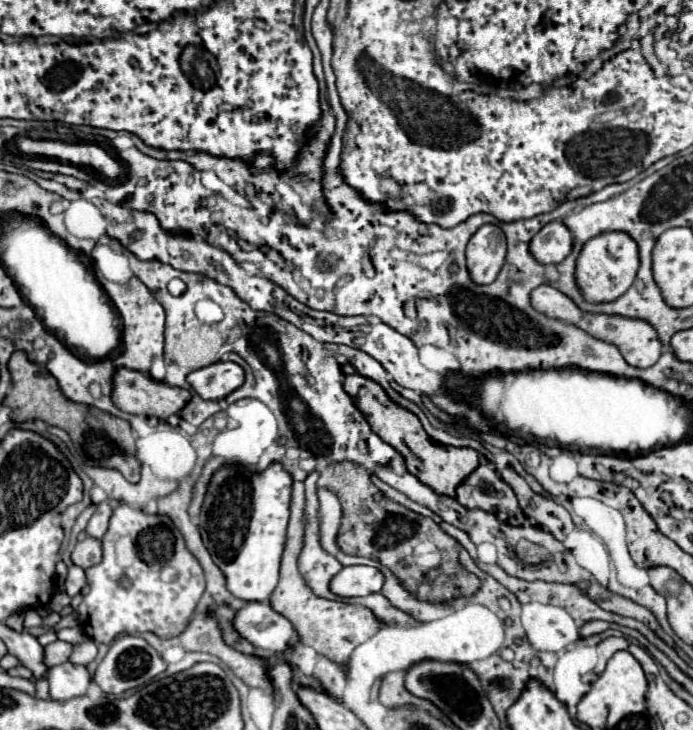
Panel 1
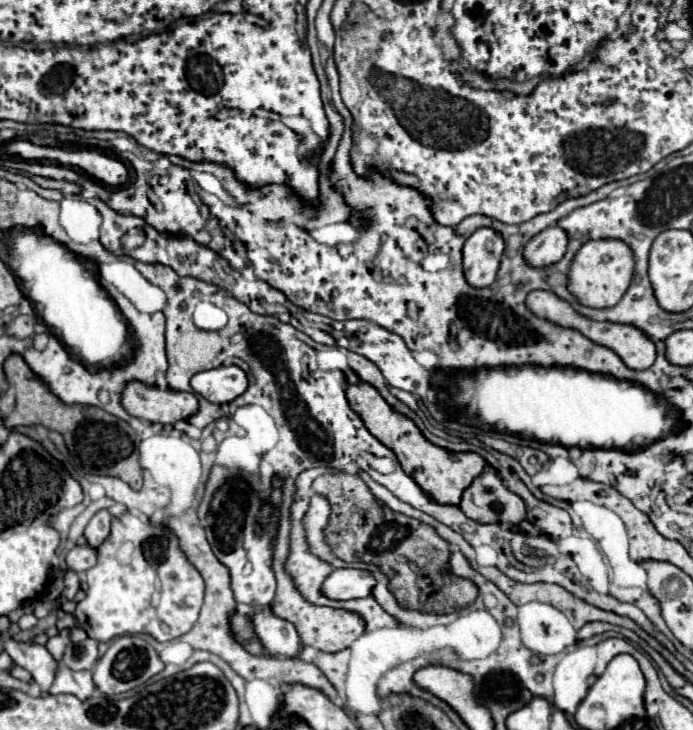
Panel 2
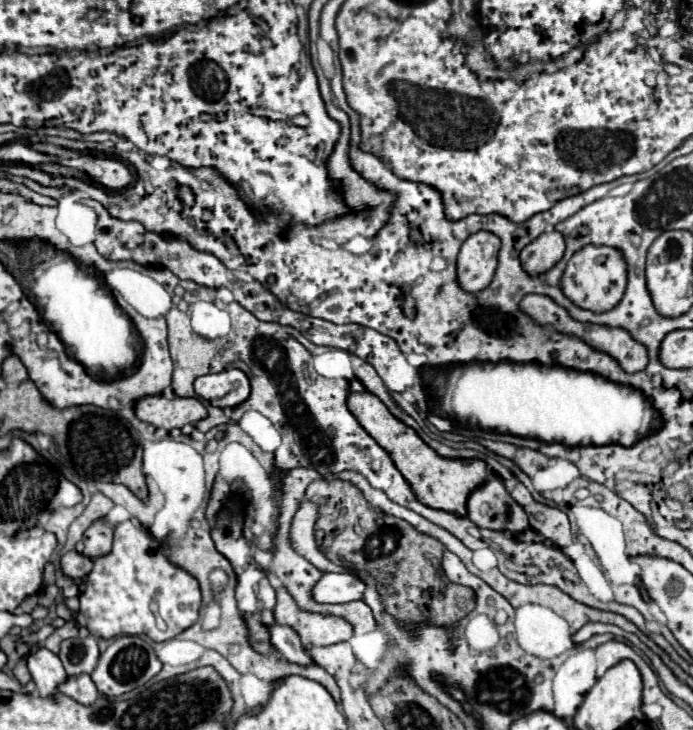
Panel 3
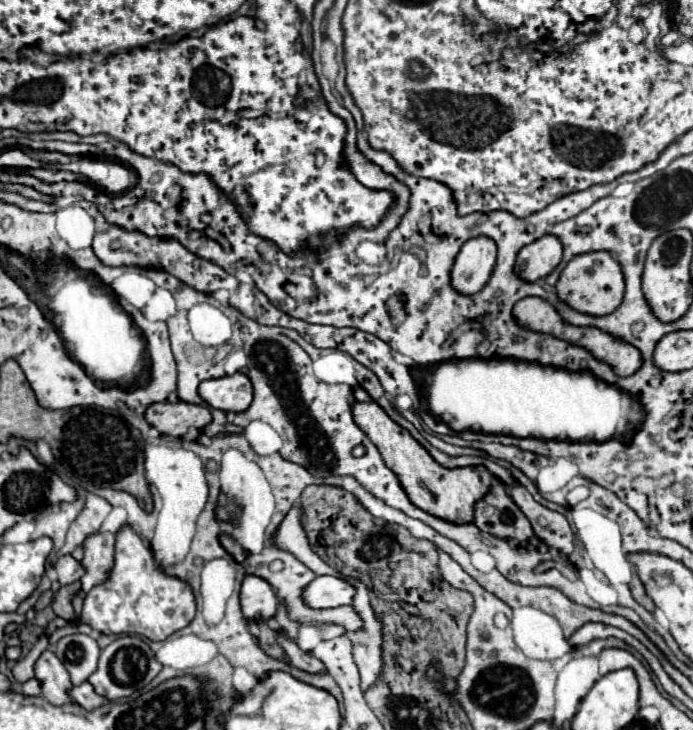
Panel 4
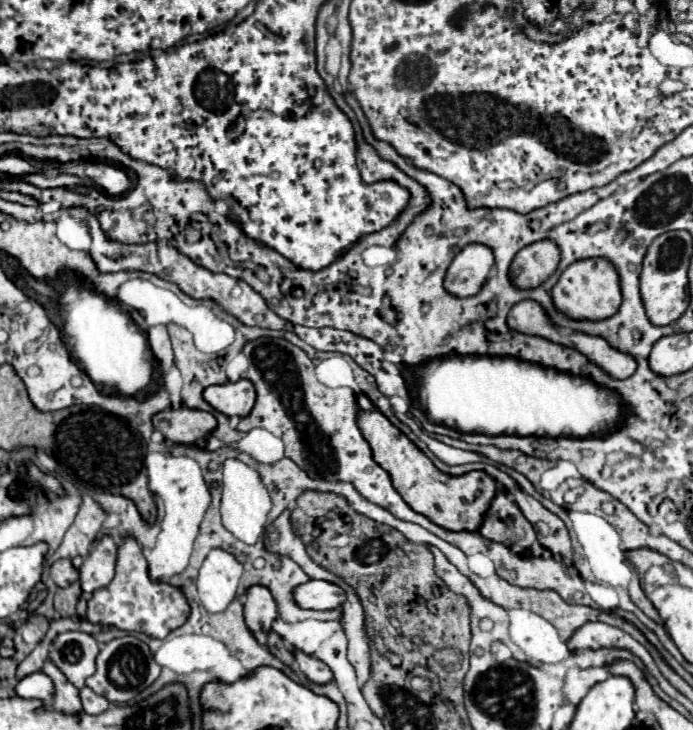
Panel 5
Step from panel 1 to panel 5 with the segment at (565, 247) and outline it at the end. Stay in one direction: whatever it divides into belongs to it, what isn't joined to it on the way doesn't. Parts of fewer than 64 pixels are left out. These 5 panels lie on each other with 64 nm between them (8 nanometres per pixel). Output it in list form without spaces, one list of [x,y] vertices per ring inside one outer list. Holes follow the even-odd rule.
[[[552,240],[524,246],[510,266],[510,278],[518,288],[536,288],[554,274],[560,262],[560,248]]]

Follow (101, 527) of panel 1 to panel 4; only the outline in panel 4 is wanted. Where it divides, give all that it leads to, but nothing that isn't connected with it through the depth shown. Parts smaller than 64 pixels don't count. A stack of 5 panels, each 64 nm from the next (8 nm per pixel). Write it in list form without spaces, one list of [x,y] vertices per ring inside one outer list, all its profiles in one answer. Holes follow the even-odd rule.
[[[96,532],[84,540],[82,564],[86,568],[86,574],[80,578],[84,592],[106,580],[108,568],[112,568],[112,548],[114,548],[112,532]]]

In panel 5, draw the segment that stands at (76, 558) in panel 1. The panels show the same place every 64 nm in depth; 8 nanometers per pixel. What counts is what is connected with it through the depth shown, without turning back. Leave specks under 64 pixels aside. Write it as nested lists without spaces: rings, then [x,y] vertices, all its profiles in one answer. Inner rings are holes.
[[[62,558],[62,560],[56,560],[54,566],[50,568],[50,574],[54,578],[54,582],[64,588],[64,586],[70,586],[72,582],[76,582],[80,578],[80,572],[78,568],[72,566],[72,562],[68,558]]]

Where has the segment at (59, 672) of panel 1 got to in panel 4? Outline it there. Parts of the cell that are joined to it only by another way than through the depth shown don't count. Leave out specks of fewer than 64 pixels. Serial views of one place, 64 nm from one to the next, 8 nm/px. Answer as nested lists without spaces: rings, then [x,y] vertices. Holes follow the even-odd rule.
[[[84,680],[78,686],[72,686],[70,688],[70,698],[72,698],[72,702],[80,704],[86,710],[94,710],[94,708],[104,704],[104,698],[94,692],[94,688],[92,688],[92,684],[88,680]]]

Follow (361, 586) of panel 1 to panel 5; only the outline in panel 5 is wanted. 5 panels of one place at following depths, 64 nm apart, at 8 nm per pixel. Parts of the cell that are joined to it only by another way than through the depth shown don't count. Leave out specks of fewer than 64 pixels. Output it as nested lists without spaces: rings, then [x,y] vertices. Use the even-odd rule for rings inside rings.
[[[310,580],[306,584],[300,584],[294,590],[294,600],[302,608],[312,610],[332,610],[344,604],[346,594],[340,586],[328,582],[328,580]]]

